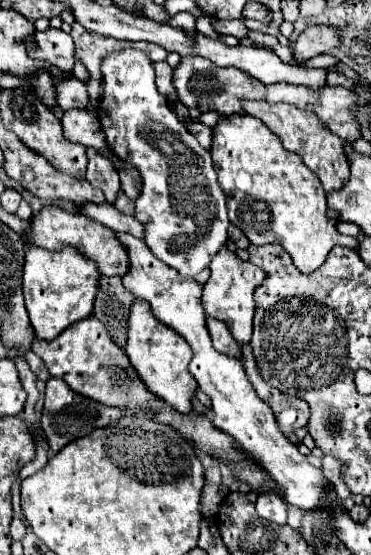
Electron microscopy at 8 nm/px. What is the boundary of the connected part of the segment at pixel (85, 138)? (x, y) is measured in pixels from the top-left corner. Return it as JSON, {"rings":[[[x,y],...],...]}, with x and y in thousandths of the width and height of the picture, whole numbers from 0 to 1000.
{"rings":[[[186,196],[170,204],[164,222],[170,222],[175,250],[267,272],[288,265],[288,250],[261,214],[261,204],[240,204],[229,196]]]}

